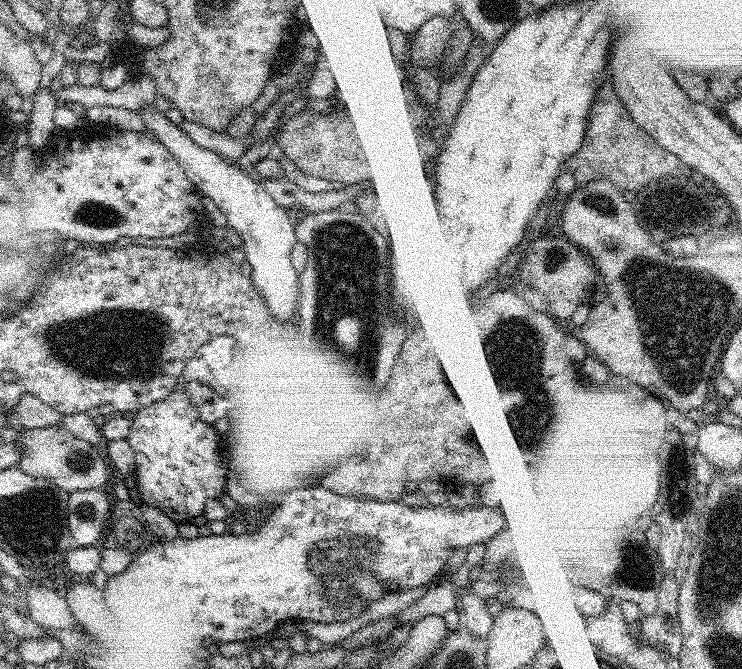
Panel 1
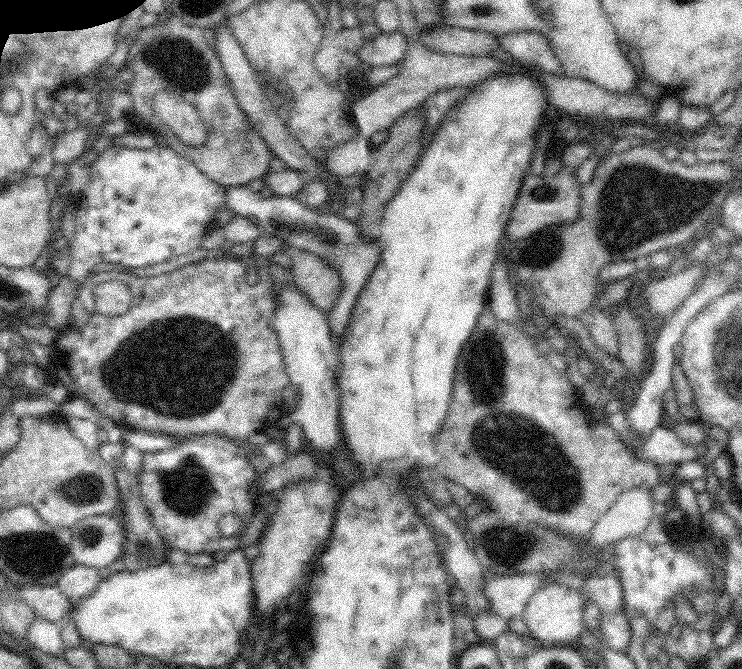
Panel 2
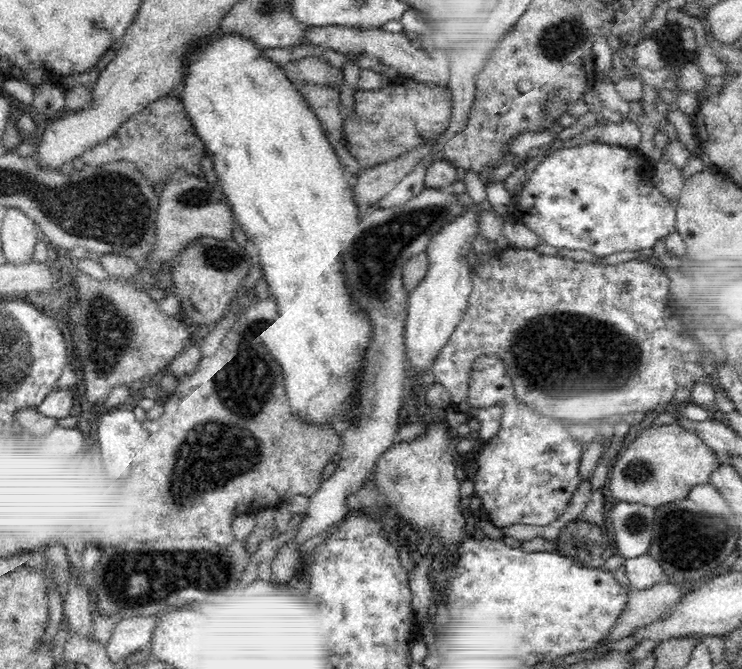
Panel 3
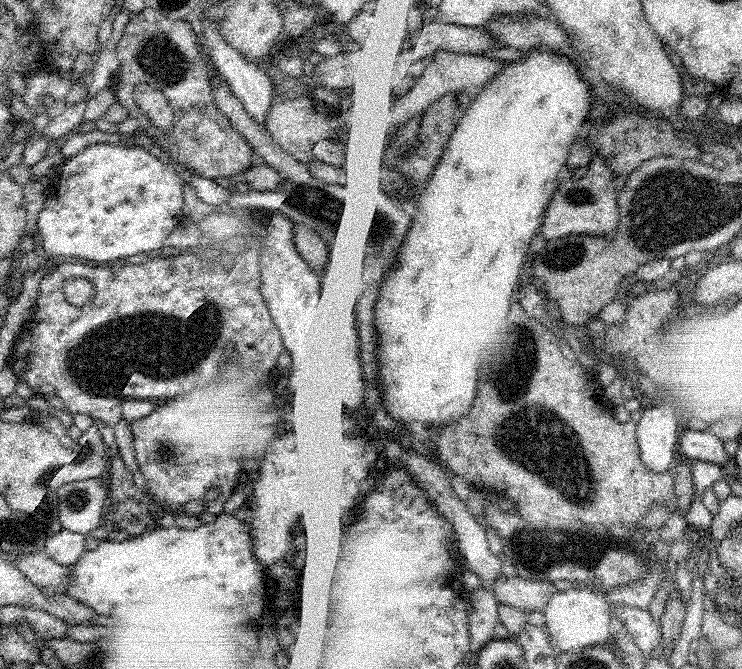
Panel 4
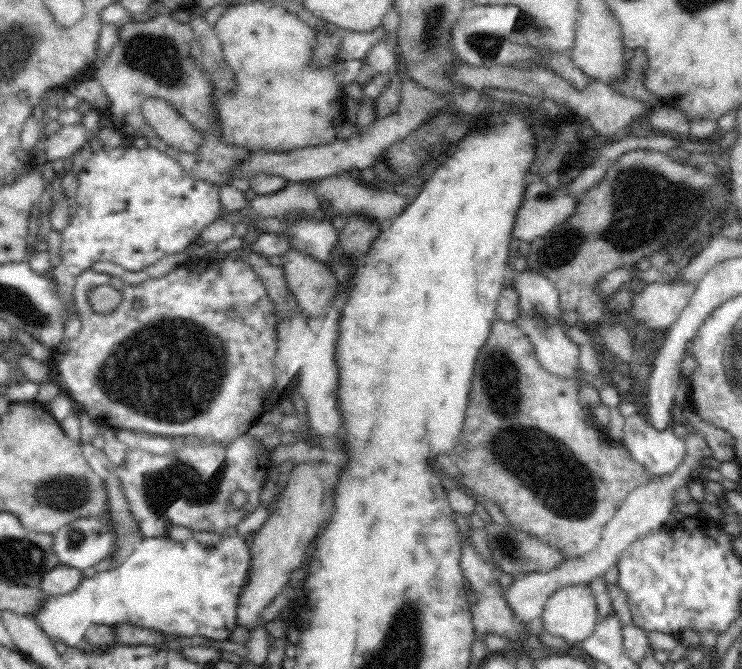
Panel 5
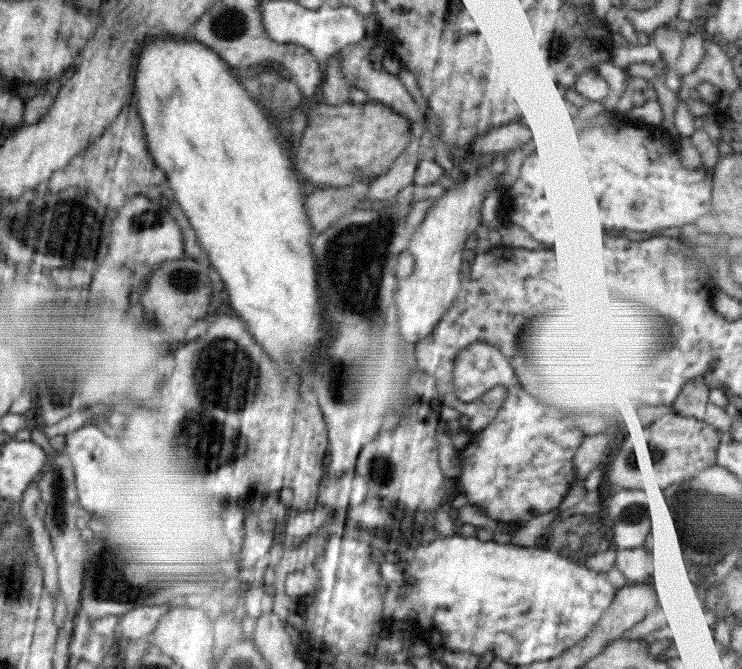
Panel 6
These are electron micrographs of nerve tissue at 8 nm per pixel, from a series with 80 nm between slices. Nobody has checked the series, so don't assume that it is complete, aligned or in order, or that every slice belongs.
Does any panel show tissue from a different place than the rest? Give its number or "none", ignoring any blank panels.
none

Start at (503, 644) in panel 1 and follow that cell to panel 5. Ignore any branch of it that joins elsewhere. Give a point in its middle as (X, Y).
(571, 613)

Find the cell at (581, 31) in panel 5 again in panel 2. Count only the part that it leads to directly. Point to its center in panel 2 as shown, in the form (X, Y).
(586, 42)

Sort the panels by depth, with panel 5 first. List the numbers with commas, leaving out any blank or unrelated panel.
5, 2, 4, 3, 6, 1

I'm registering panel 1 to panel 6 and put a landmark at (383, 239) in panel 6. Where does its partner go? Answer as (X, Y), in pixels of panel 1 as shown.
(315, 236)

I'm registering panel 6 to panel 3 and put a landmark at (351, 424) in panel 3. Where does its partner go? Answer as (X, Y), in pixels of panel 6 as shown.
(338, 423)

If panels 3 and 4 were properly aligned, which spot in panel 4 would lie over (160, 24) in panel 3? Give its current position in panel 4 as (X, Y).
(625, 24)

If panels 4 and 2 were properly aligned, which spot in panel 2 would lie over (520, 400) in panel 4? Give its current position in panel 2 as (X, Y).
(493, 396)

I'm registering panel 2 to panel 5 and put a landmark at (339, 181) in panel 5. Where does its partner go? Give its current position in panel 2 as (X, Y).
(350, 183)

